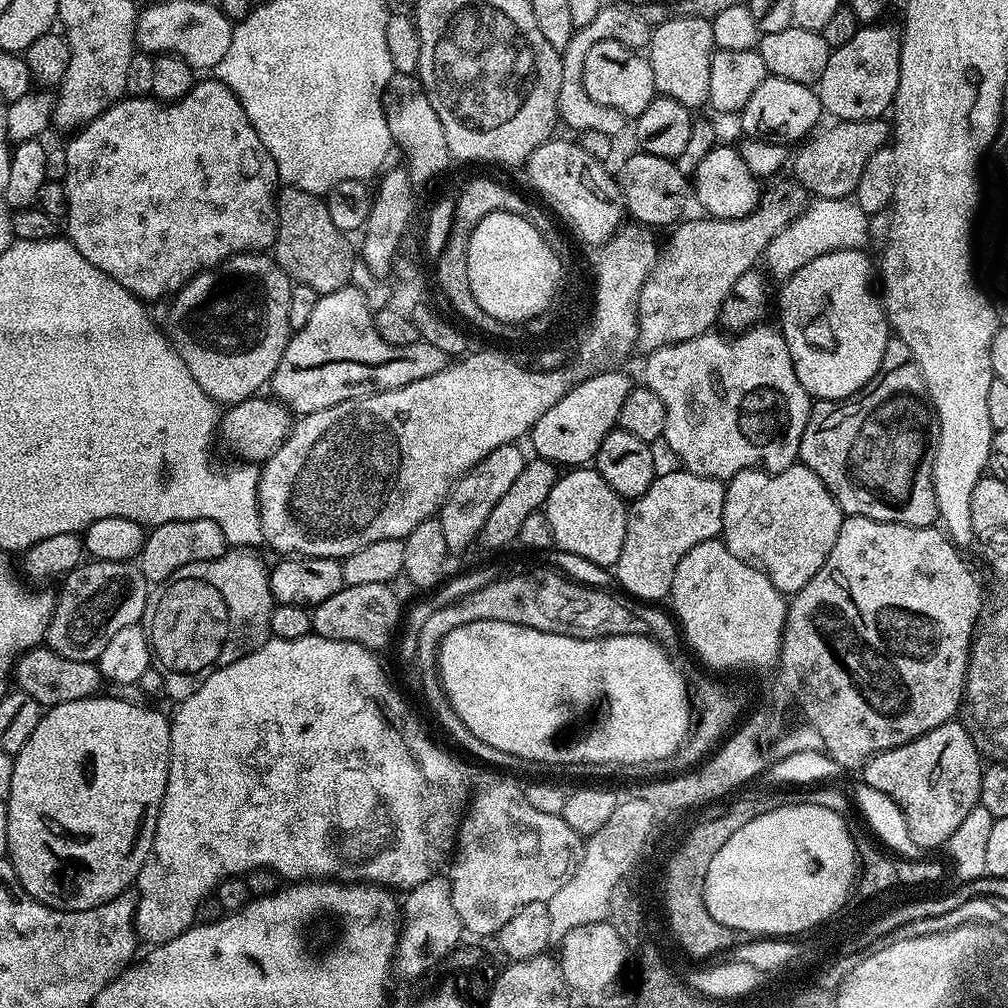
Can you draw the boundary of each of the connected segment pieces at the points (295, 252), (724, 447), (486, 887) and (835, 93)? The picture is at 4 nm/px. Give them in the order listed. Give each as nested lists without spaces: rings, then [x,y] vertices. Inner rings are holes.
[[[287,186],[279,189],[276,198],[276,242],[274,245],[274,259],[278,266],[282,266],[284,273],[297,284],[310,286],[310,290],[319,292],[333,292],[345,287],[352,276],[352,244],[347,235],[334,226],[330,218],[327,203],[321,197],[310,194],[306,190],[298,190]]]
[[[760,322],[755,326],[737,331],[735,334],[723,336],[717,330],[703,332],[700,336],[690,338],[686,342],[677,344],[667,344],[661,348],[651,349],[647,353],[648,361],[644,364],[643,387],[654,390],[658,398],[662,398],[662,406],[666,406],[666,426],[662,439],[668,443],[670,450],[679,458],[683,471],[693,472],[699,476],[705,476],[711,480],[727,482],[739,472],[746,471],[747,468],[754,468],[766,472],[781,472],[792,464],[797,463],[800,455],[800,443],[802,434],[806,430],[806,422],[812,413],[813,397],[808,395],[808,391],[798,382],[798,374],[794,370],[794,362],[790,358],[790,350],[784,341],[784,333],[775,327],[767,328],[766,323]]]
[[[492,780],[485,788],[475,789],[474,795],[469,799],[467,809],[464,813],[464,819],[460,822],[460,833],[456,836],[456,847],[454,855],[450,860],[450,879],[452,882],[452,897],[454,898],[454,910],[460,918],[461,929],[465,933],[473,932],[476,936],[492,936],[495,937],[502,926],[506,926],[506,922],[510,922],[510,918],[514,918],[514,914],[518,910],[522,910],[522,906],[530,906],[530,902],[547,902],[554,898],[554,894],[558,894],[558,890],[562,890],[562,886],[566,886],[566,882],[570,882],[570,878],[578,870],[578,866],[584,857],[584,846],[586,840],[579,832],[574,830],[574,826],[570,826],[564,821],[563,816],[555,816],[554,814],[542,814],[542,810],[530,806],[530,802],[526,798],[524,788],[516,785],[512,780]]]
[[[885,22],[866,24],[857,27],[854,38],[846,42],[846,46],[831,49],[826,62],[826,70],[822,70],[822,78],[818,85],[820,107],[825,113],[837,116],[837,121],[845,120],[879,120],[885,115],[884,111],[893,107],[898,78],[900,77],[900,38],[901,33],[896,32]]]

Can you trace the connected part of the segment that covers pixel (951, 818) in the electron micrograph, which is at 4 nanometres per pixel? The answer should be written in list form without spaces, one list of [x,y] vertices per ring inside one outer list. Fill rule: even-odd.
[[[949,722],[906,742],[879,752],[862,769],[863,783],[882,790],[900,807],[910,838],[922,850],[947,845],[963,819],[980,802],[982,755],[963,723]]]

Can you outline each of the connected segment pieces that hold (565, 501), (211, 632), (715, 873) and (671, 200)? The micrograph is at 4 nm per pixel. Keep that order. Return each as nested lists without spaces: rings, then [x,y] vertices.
[[[576,466],[557,479],[554,490],[546,498],[543,514],[550,522],[550,530],[555,547],[562,552],[578,554],[578,558],[586,558],[600,568],[611,569],[618,562],[618,554],[622,554],[622,542],[626,538],[626,522],[628,521],[628,508],[624,497],[619,496],[602,474],[592,466]]]
[[[229,550],[222,558],[182,566],[182,570],[174,570],[170,578],[149,591],[142,627],[152,647],[154,667],[164,679],[164,692],[173,702],[190,698],[190,694],[194,694],[194,690],[198,690],[198,686],[202,686],[214,670],[230,666],[238,658],[260,648],[270,638],[270,614],[274,607],[268,581],[270,568],[256,554],[252,550]]]
[[[796,804],[784,806],[768,814],[758,814],[758,818],[750,818],[750,822],[742,826],[742,830],[734,830],[734,834],[730,834],[730,839],[722,846],[722,850],[718,850],[716,861],[709,871],[709,909],[716,915],[716,920],[731,922],[736,928],[748,928],[760,938],[790,938],[793,929],[816,924],[828,916],[828,912],[832,912],[832,908],[836,908],[836,904],[844,900],[844,892],[848,892],[848,880],[852,880],[852,864],[858,853],[858,847],[852,841],[852,832],[848,829],[846,820],[843,815],[828,810],[825,806]]]
[[[639,150],[633,153],[621,166],[620,172],[618,171],[618,183],[624,196],[627,215],[635,223],[653,230],[671,229],[685,215],[683,212],[688,200],[690,204],[689,177],[684,176],[682,170],[678,170],[675,160],[667,160],[658,154],[646,154]]]

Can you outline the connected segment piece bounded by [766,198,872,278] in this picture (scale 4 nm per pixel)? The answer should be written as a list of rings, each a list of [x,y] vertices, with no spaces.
[[[817,199],[808,211],[795,220],[770,242],[766,253],[767,269],[773,277],[787,278],[793,276],[806,262],[814,262],[822,254],[830,254],[843,248],[867,249],[872,235],[870,217],[856,204],[855,199],[843,200]]]

